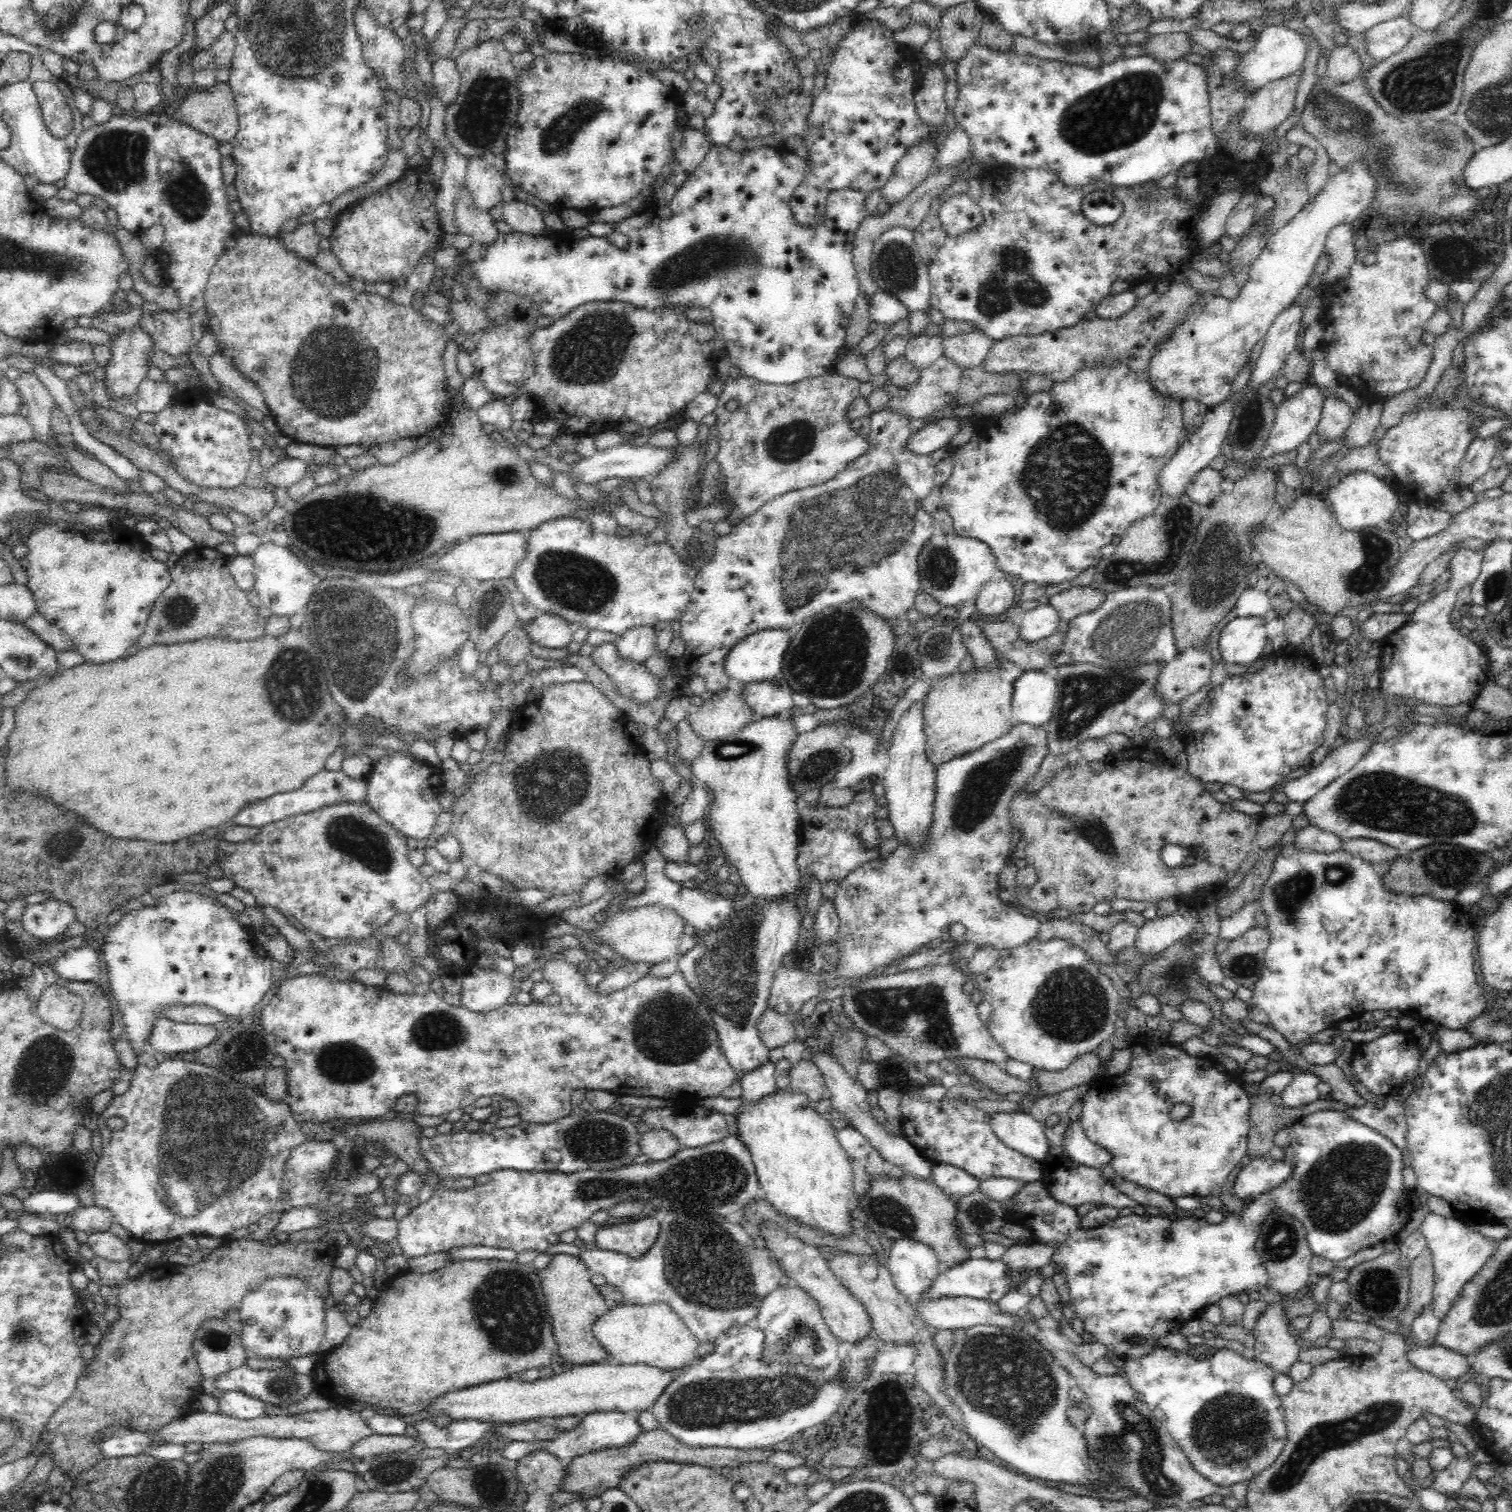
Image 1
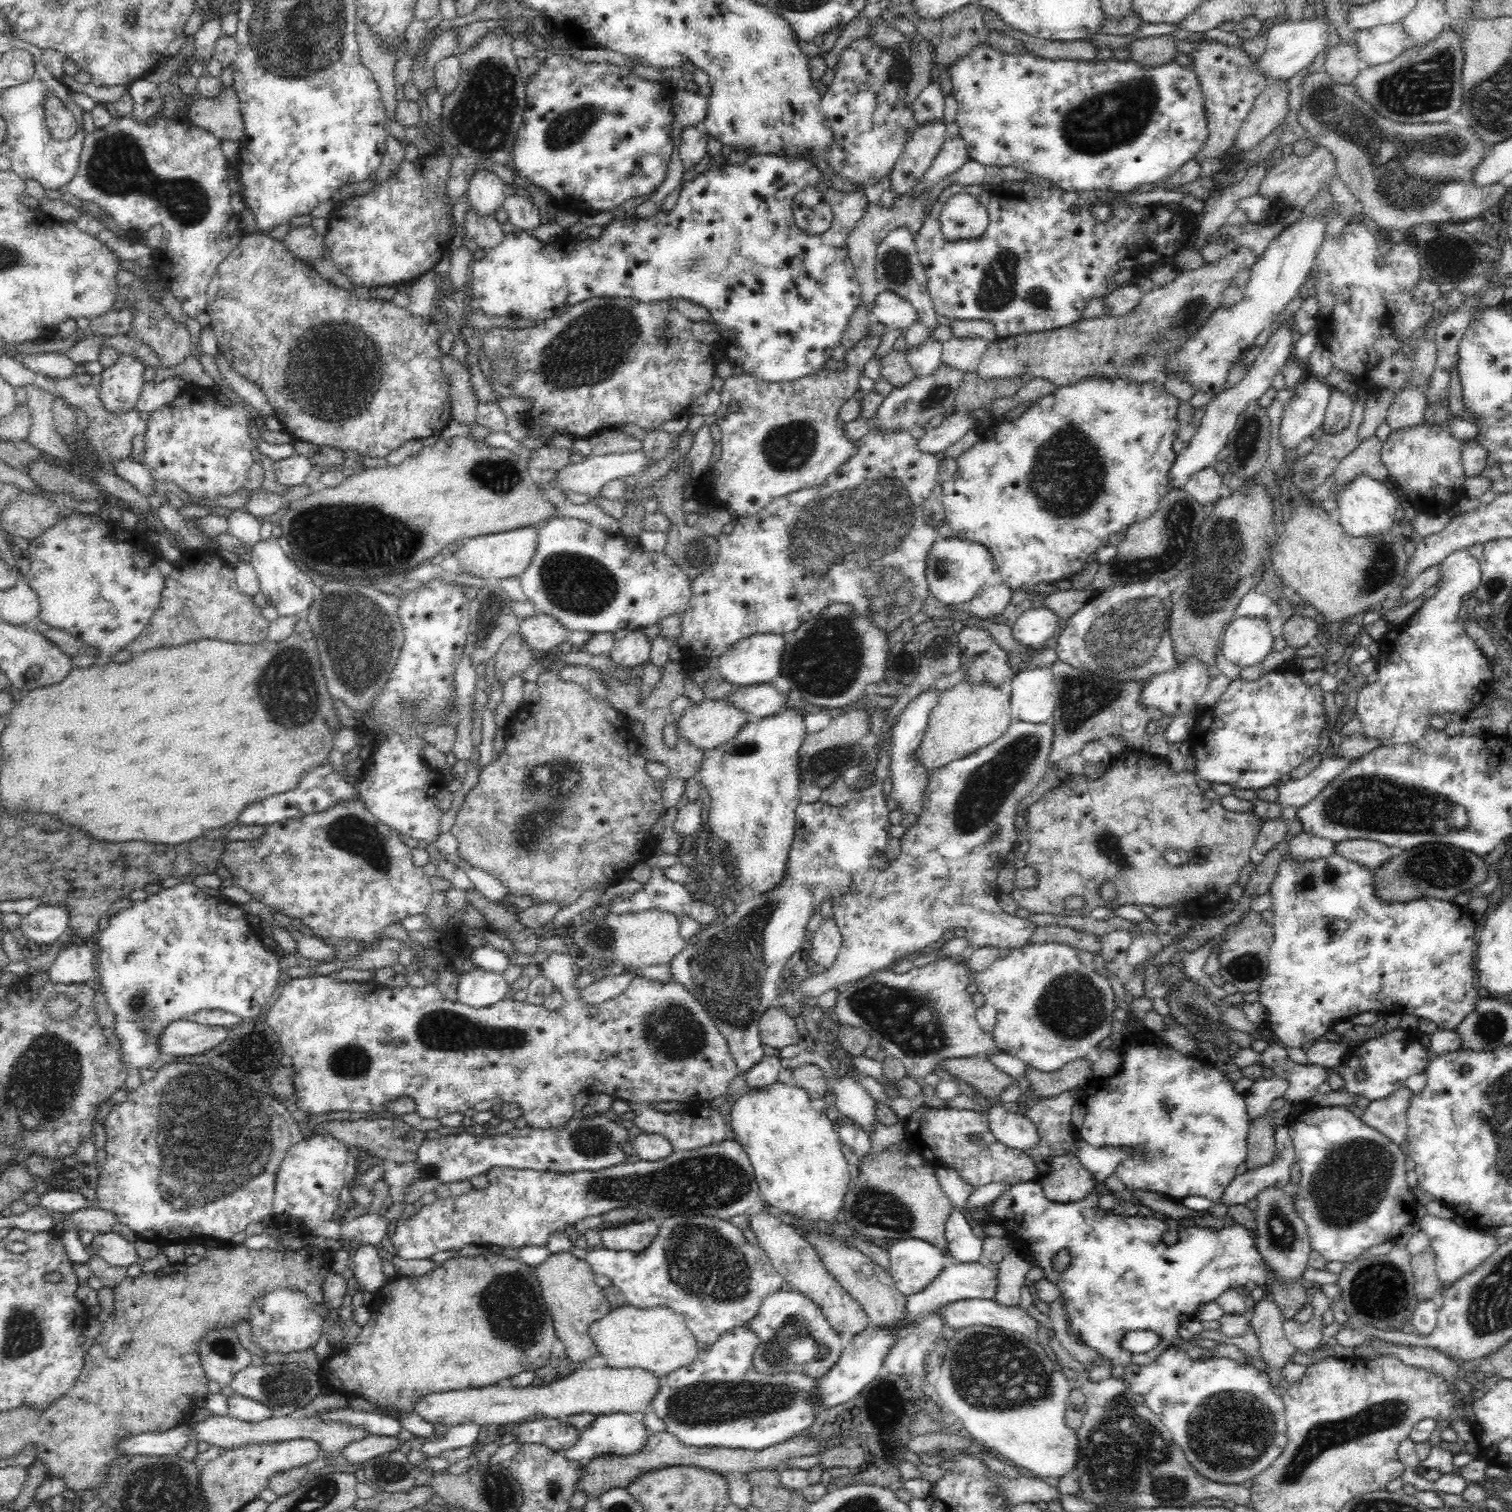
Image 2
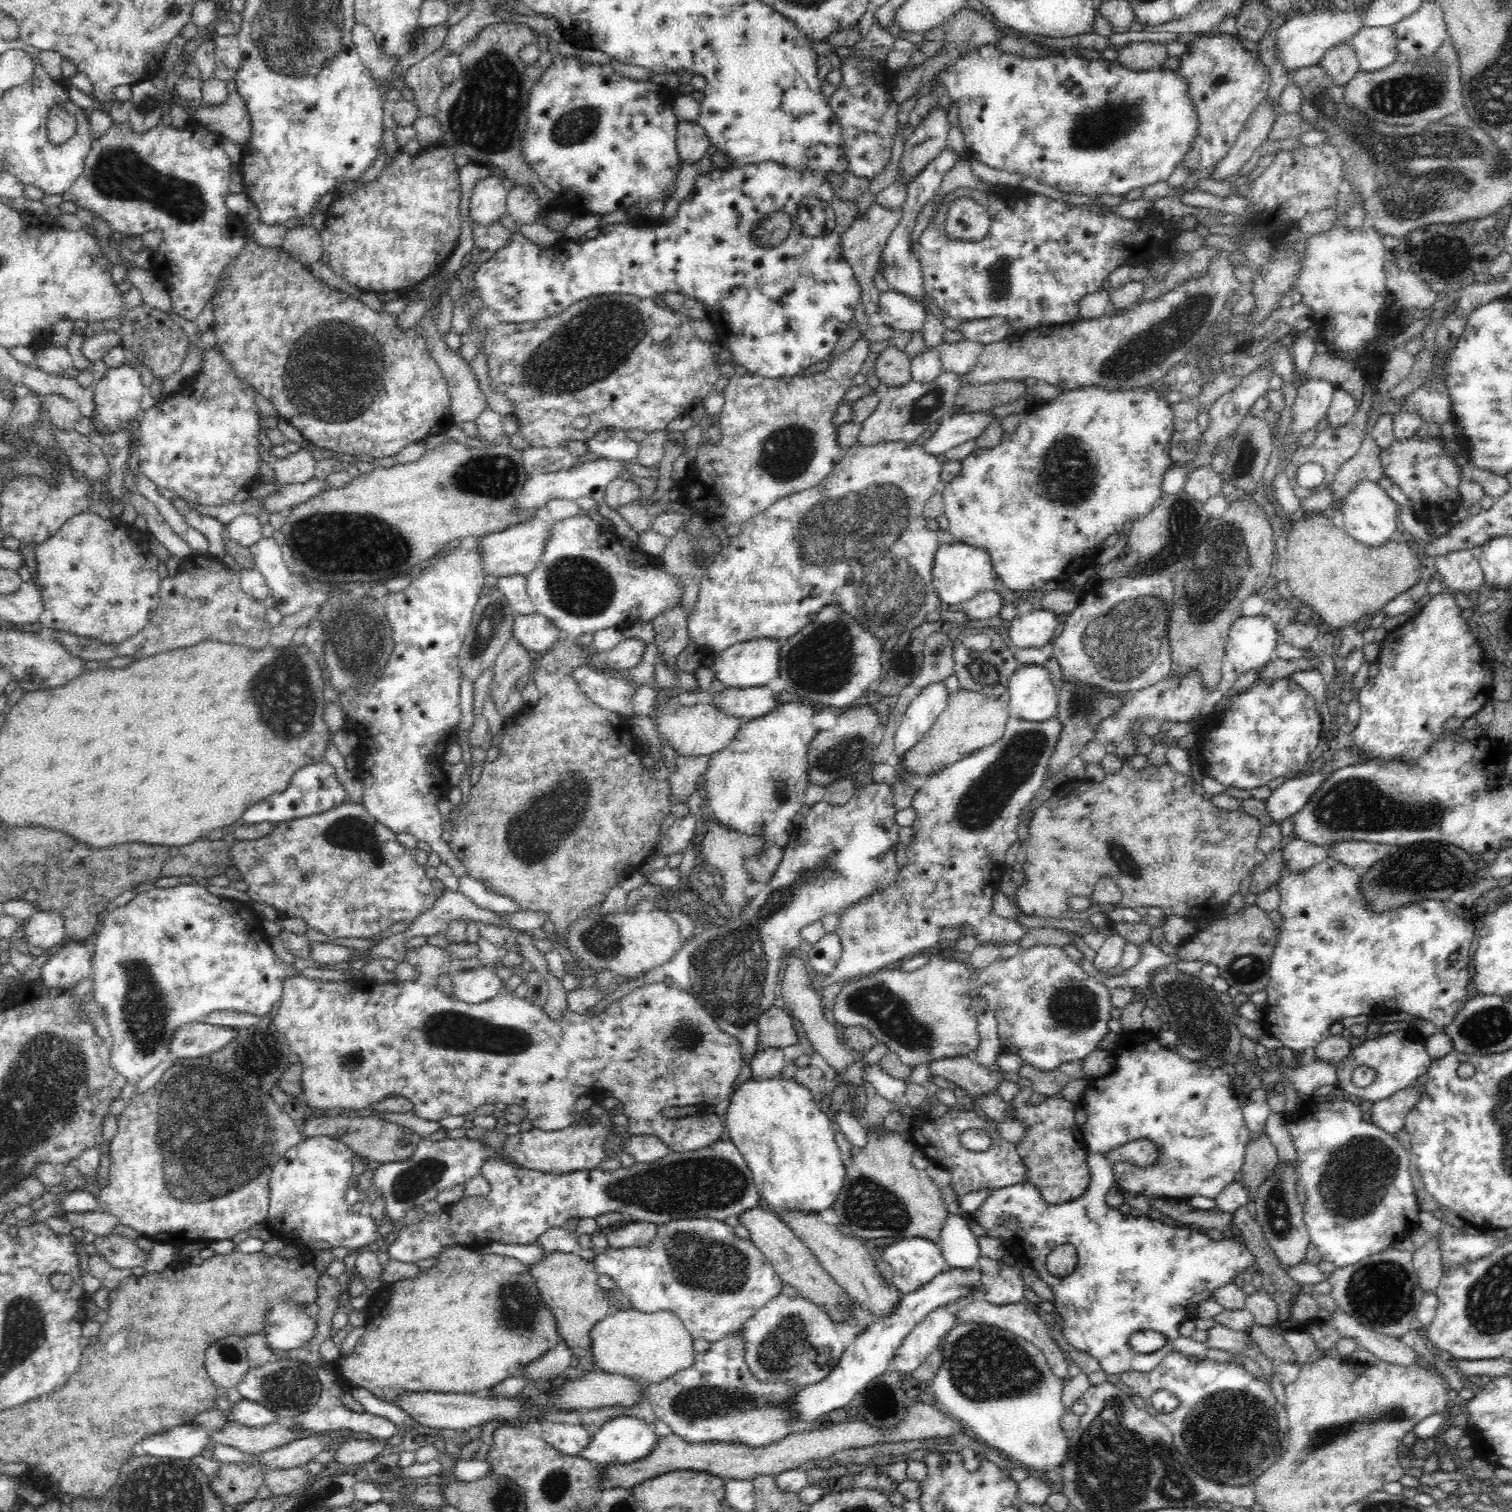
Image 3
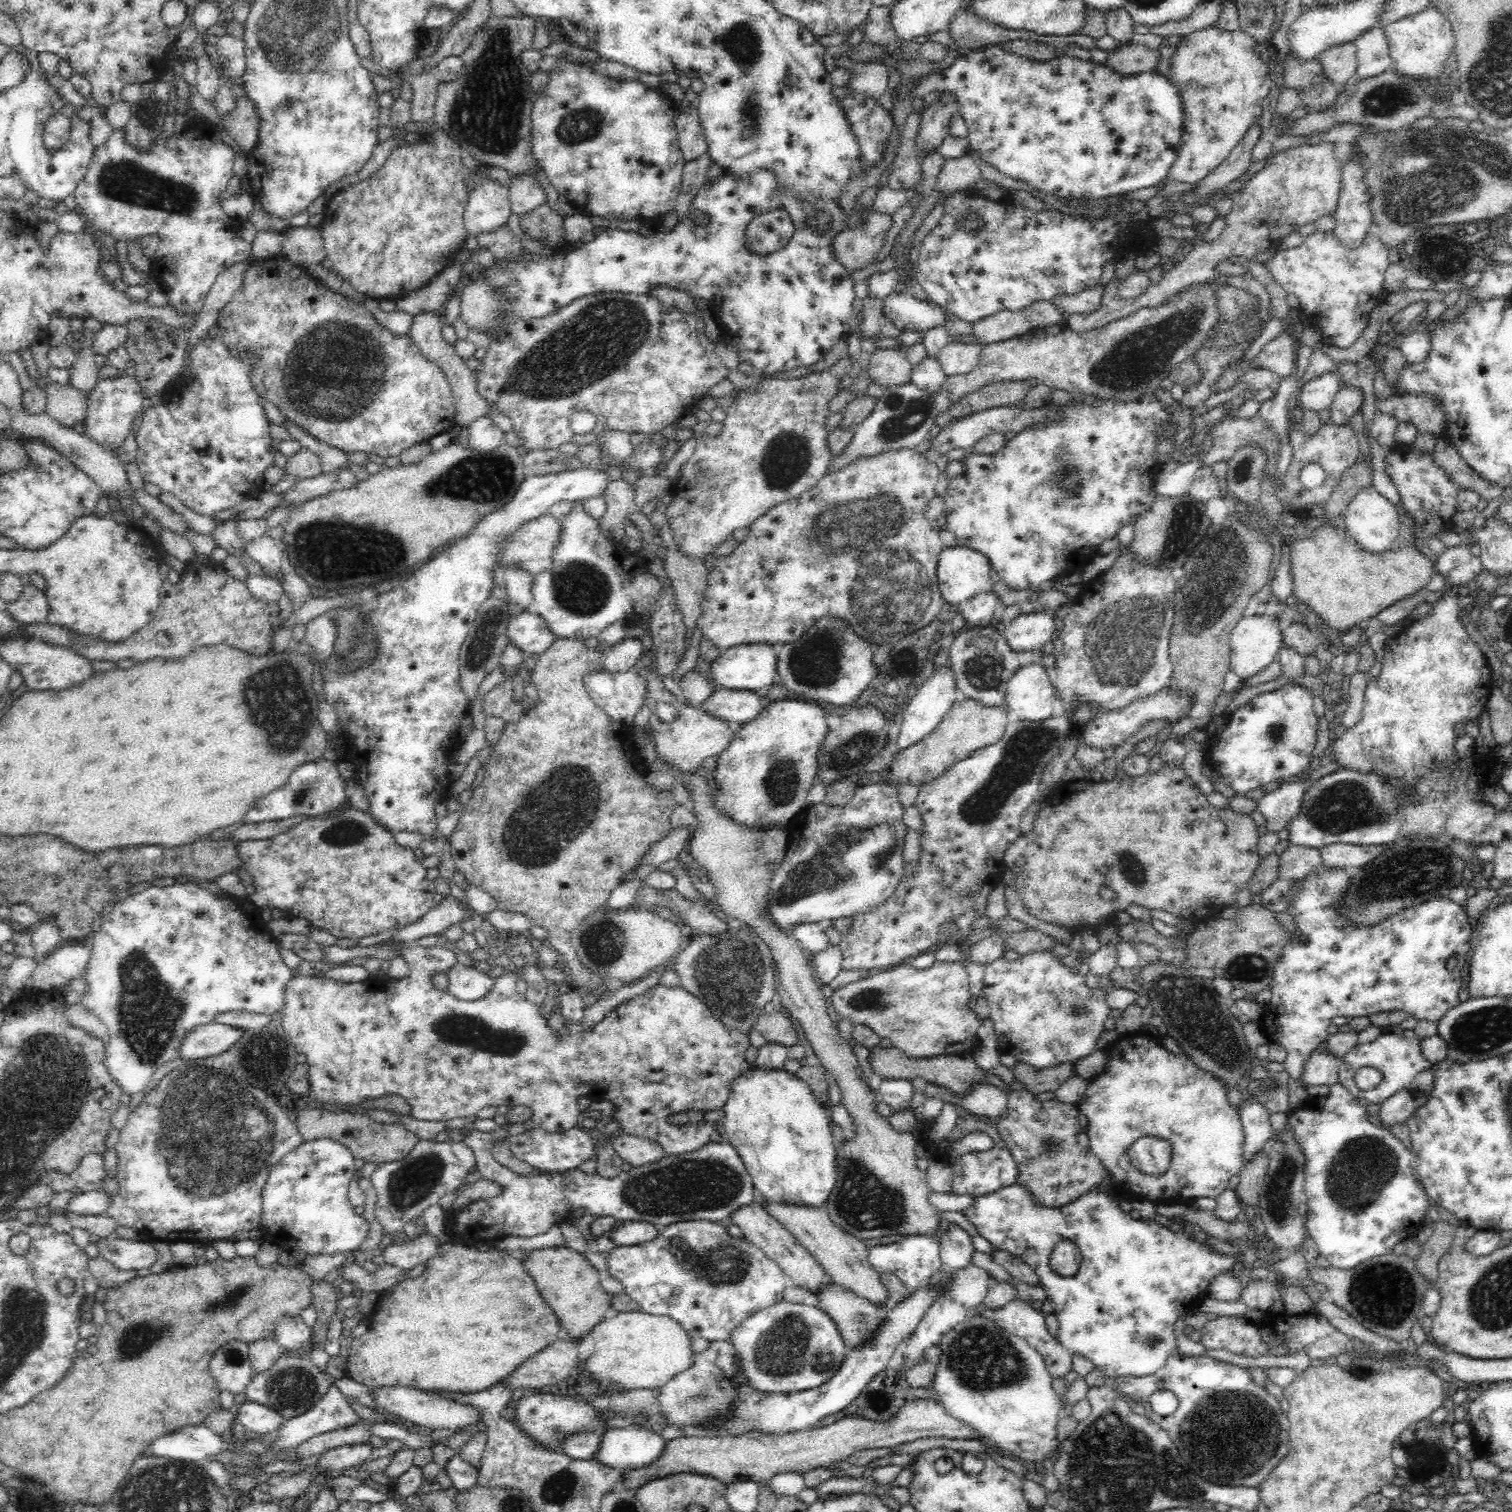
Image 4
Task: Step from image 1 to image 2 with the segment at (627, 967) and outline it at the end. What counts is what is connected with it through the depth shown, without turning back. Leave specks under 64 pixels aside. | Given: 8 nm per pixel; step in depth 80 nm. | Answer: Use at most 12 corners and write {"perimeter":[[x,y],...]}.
{"perimeter":[[638,970],[609,975],[578,990],[578,1001],[597,1005],[624,992]]}

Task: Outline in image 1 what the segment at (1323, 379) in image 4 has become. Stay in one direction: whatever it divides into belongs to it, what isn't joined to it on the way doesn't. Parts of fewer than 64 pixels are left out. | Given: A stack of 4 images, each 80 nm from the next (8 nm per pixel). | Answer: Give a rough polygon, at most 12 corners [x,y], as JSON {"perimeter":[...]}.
{"perimeter":[[1310,380],[1281,403],[1267,455],[1317,430],[1328,393]]}

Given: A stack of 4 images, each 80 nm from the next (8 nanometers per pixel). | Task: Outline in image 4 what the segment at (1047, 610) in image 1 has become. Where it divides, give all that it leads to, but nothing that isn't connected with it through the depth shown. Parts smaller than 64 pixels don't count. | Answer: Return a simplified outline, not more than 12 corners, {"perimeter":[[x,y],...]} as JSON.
{"perimeter":[[1051,612],[1021,614],[1004,628],[1014,652],[1052,640]]}

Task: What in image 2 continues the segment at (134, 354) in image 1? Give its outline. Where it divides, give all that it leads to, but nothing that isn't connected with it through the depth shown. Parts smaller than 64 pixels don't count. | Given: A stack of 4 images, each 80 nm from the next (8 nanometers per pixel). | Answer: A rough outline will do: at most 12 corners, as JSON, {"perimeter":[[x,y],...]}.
{"perimeter":[[132,356],[102,371],[106,411],[137,410],[144,369]]}

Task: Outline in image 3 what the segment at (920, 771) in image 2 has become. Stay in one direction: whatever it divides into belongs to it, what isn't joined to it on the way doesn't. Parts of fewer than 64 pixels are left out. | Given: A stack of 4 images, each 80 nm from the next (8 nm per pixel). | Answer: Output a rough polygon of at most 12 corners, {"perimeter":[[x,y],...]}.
{"perimeter":[[938,680],[908,705],[895,733],[899,758],[930,730],[951,693]]}

